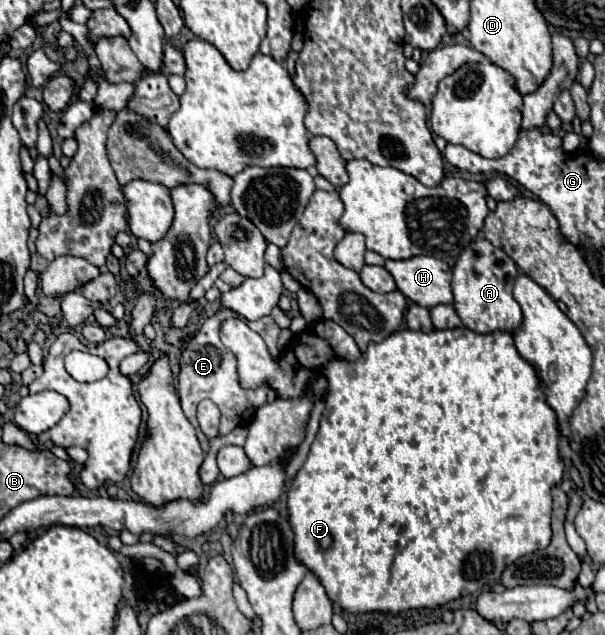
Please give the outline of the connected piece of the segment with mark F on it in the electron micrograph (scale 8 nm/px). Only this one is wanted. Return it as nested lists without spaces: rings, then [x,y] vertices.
[[[454,328],[454,330],[434,330],[434,332],[412,332],[412,330],[398,330],[394,334],[390,334],[386,340],[382,340],[380,344],[368,344],[366,352],[362,354],[360,362],[354,362],[352,364],[352,370],[354,370],[354,376],[350,378],[348,376],[348,368],[350,364],[346,366],[344,362],[340,360],[334,360],[334,362],[328,362],[324,366],[324,376],[328,378],[328,384],[330,384],[330,392],[328,392],[328,398],[326,398],[326,406],[324,406],[324,414],[320,418],[320,430],[316,434],[316,440],[312,442],[310,446],[310,452],[308,452],[308,458],[304,462],[304,466],[298,470],[298,482],[296,478],[292,480],[292,486],[288,490],[288,520],[290,520],[290,526],[294,528],[294,556],[300,564],[304,564],[312,574],[316,574],[316,578],[320,580],[320,584],[324,586],[328,598],[332,602],[336,602],[346,614],[366,614],[366,612],[392,612],[392,614],[398,614],[398,612],[406,612],[406,610],[414,610],[414,608],[436,608],[436,606],[442,606],[450,600],[456,600],[464,594],[474,594],[474,592],[480,592],[484,590],[486,586],[492,586],[500,580],[502,576],[502,570],[512,564],[514,560],[518,560],[520,556],[524,554],[530,554],[530,552],[536,552],[536,550],[542,550],[550,544],[550,536],[552,536],[552,530],[550,530],[550,512],[552,512],[552,496],[550,496],[550,490],[552,486],[556,486],[560,480],[562,480],[562,474],[564,474],[564,464],[560,460],[560,454],[558,454],[558,422],[556,422],[556,414],[554,410],[546,404],[544,400],[544,394],[542,390],[538,388],[538,378],[536,378],[536,372],[534,368],[522,358],[518,356],[514,344],[512,344],[512,336],[508,332],[494,332],[494,334],[476,334],[468,328]]]

